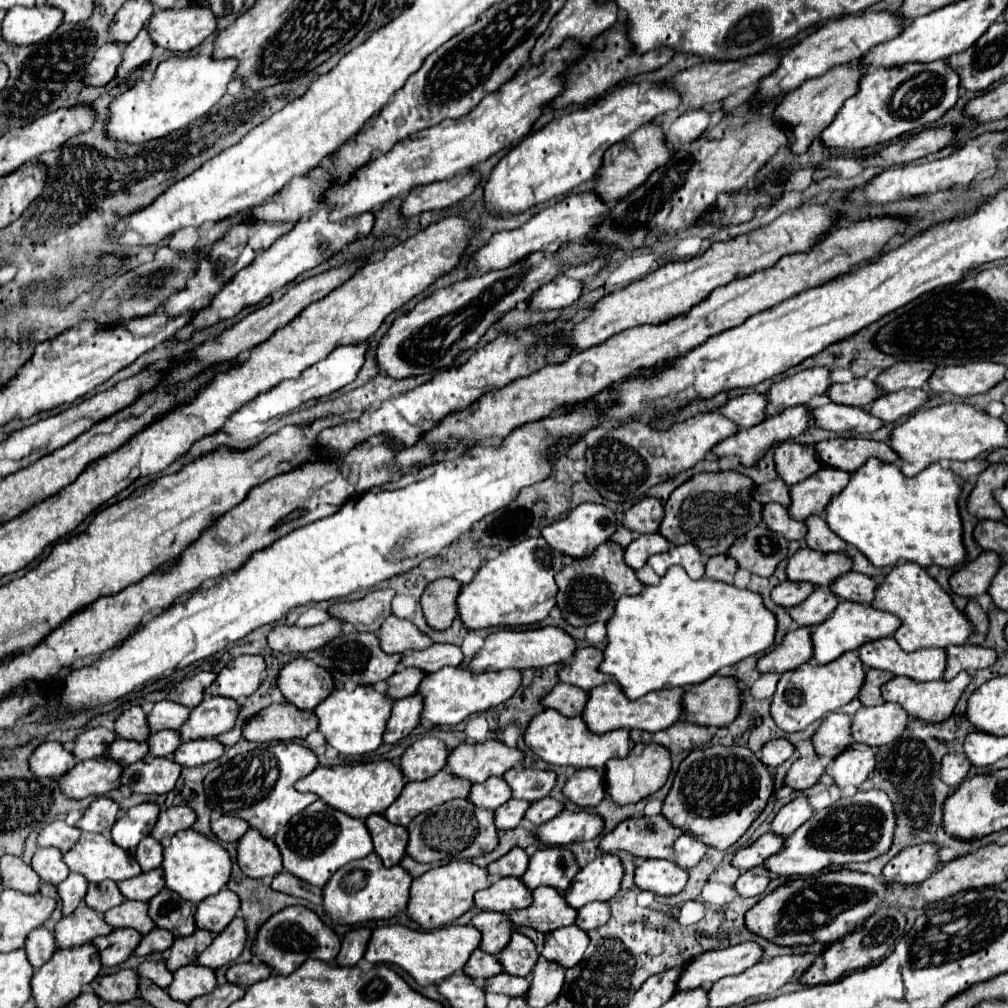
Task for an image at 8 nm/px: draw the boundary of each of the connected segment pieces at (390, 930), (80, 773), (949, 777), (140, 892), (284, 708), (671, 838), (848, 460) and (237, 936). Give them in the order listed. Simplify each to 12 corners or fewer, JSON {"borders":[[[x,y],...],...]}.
{"borders":[[[471,925],[373,929],[363,959],[399,965],[419,985],[461,971]],[[111,759],[79,761],[59,777],[71,799],[119,787],[123,767]],[[963,753],[941,759],[941,779],[949,787],[965,779],[971,765]],[[163,869],[117,883],[125,899],[149,901],[163,883]],[[291,703],[265,707],[243,727],[259,743],[305,739],[313,711]],[[663,815],[621,821],[601,853],[669,859],[681,835]],[[829,439],[815,445],[823,465],[853,473],[869,457],[897,463],[881,441]],[[235,917],[195,963],[209,969],[229,965],[247,941]]]}

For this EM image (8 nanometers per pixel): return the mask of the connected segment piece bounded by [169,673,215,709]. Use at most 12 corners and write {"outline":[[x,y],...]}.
{"outline":[[197,673],[179,681],[169,699],[193,709],[215,673]]}

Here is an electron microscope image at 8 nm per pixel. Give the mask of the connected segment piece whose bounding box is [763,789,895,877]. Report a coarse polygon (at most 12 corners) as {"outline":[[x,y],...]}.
{"outline":[[857,791],[817,811],[763,863],[775,877],[889,851],[891,799]]}

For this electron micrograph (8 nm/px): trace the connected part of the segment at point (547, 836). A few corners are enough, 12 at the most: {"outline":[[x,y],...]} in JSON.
{"outline":[[561,811],[535,837],[551,847],[595,839],[603,819]]}

